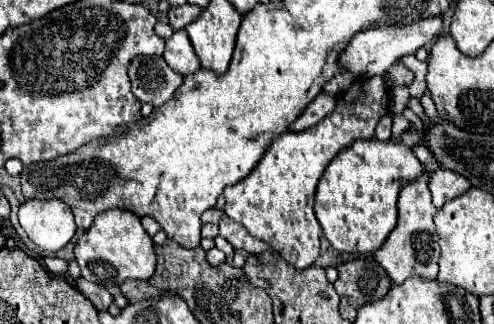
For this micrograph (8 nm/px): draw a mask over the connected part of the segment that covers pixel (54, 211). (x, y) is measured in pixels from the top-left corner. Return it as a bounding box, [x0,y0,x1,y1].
[18,200,76,250]

